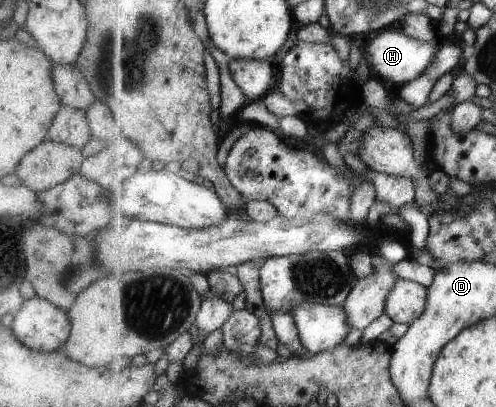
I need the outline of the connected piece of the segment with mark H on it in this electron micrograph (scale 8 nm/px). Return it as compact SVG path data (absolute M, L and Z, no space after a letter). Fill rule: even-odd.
M396 25L379 32L361 50L363 50L372 73L383 78L383 80L391 80L399 88L403 84L416 79L419 75L424 75L429 64L436 58L436 52L440 46L440 42L423 42L410 37Z

